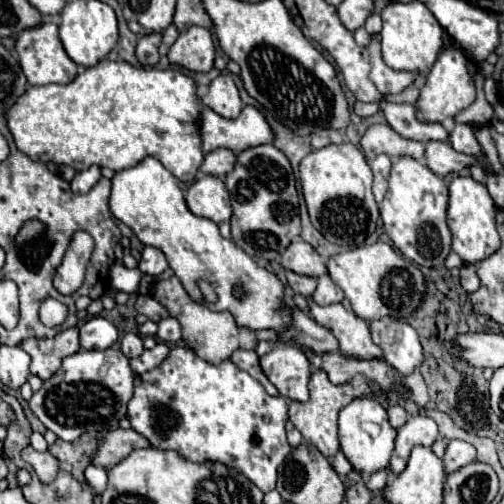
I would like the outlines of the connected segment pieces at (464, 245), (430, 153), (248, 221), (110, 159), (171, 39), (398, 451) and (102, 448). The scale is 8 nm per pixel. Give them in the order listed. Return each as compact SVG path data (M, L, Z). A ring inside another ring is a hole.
M471 175L453 177L449 185L449 209L447 209L447 223L453 233L453 251L465 263L477 263L489 255L493 255L501 247L501 239L495 227L497 207L485 187L485 183L475 181Z
M429 141L425 145L425 157L427 157L427 167L441 177L453 171L463 171L473 163L477 163L473 155L457 153L453 151L453 147L449 147L449 143L443 141Z
M273 145L245 149L237 155L237 167L225 177L225 185L231 193L233 205L233 243L251 257L273 261L301 233L299 199L289 159Z
M105 59L99 65L81 69L75 81L69 85L51 83L43 87L29 87L29 91L21 95L21 99L17 99L17 103L7 113L15 145L31 159L43 163L53 161L57 165L69 165L77 171L89 169L91 165L123 171L127 167L137 165L147 155L153 155L183 183L195 179L195 173L205 157L201 149L199 119L201 109L197 85L191 77L173 69L159 71L155 67L133 67L123 59Z
M169 25L169 27L163 31L163 41L161 41L161 47L159 47L161 55L167 55L167 53L169 53L169 47L175 43L177 37L179 37L179 31L177 31L175 25Z
M413 415L401 429L399 435L395 439L395 451L391 457L391 465L389 469L393 473L401 473L409 461L409 453L415 445L425 445L431 447L435 443L435 439L439 437L439 429L437 423L431 417L421 417L421 415Z
M113 429L105 435L103 443L99 445L97 455L93 457L93 465L109 469L109 467L117 465L121 459L125 459L133 449L141 449L141 447L149 447L149 443L137 431Z

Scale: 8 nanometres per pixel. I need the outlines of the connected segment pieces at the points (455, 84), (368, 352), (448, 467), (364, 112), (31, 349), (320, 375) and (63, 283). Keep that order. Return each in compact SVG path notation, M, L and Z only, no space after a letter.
M455 47L443 49L421 87L421 95L417 101L419 119L425 119L429 123L441 123L445 119L453 119L459 111L469 107L473 99L475 99L475 83L469 71L469 59L461 49Z
M309 299L309 309L309 315L337 337L341 355L355 359L383 359L383 351L371 341L369 325L353 311L347 311L341 303L321 307L313 303L313 299Z
M459 439L449 441L447 451L445 451L445 457L443 457L445 471L447 473L453 473L453 471L457 471L457 469L473 463L475 461L475 455L477 455L477 451L475 451L475 447L471 443L459 441Z
M357 101L354 105L354 112L361 117L368 117L380 111L379 102L364 103Z
M71 327L53 339L25 339L21 347L31 355L31 373L39 379L51 379L61 361L79 351L79 329Z
M315 371L309 381L309 401L291 401L289 403L289 419L301 431L307 443L313 443L325 457L333 457L339 451L339 437L337 437L337 413L353 401L353 387L349 383L335 385L329 381L325 371Z
M77 231L53 279L55 289L61 295L73 295L83 285L85 267L89 263L91 253L93 253L93 237L85 231Z

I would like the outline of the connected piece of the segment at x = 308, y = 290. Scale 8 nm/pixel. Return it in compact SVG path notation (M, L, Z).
M285 271L287 283L295 293L301 293L305 297L309 297L313 293L313 287L317 287L317 279L315 277L307 277L307 275L297 275L293 271Z

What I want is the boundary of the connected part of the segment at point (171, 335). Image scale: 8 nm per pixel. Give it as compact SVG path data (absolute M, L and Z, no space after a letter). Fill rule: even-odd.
M167 317L163 321L157 323L157 339L159 341L165 341L165 343L171 343L171 345L177 345L181 341L181 325L177 323L177 319L173 317Z

